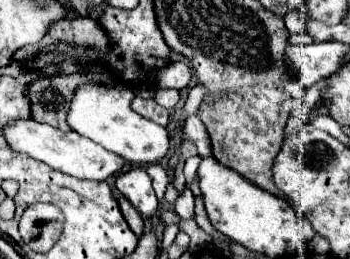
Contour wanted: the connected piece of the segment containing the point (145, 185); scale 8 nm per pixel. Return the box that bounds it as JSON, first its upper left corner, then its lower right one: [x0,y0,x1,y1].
[117,167,159,217]

